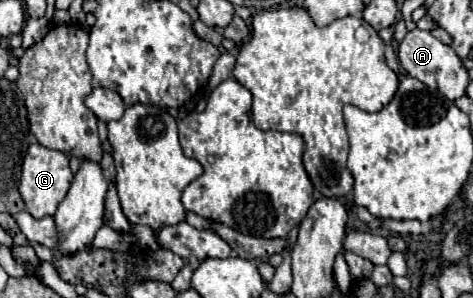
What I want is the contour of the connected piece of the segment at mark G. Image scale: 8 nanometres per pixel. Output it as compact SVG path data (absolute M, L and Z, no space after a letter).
M33 143L25 155L23 161L23 173L19 181L19 191L23 195L25 207L33 217L43 217L43 215L53 215L67 195L67 189L71 185L73 173L69 169L69 157L63 151L57 149L47 149L39 143Z

